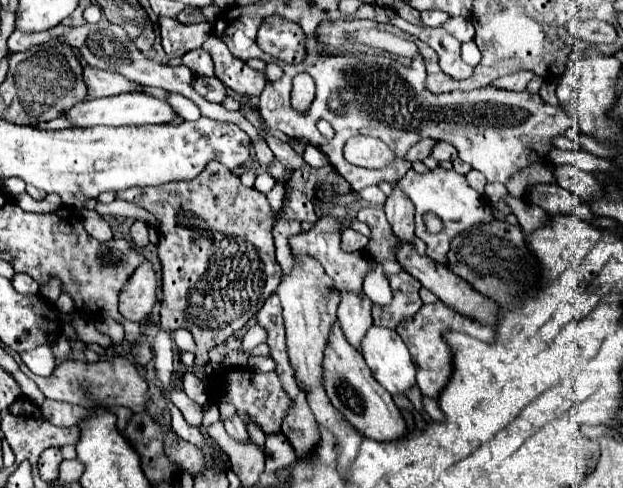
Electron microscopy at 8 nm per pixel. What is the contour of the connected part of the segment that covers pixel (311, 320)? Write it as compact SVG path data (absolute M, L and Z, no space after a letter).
M292 256L294 264L290 274L282 274L280 286L278 286L278 298L284 308L284 326L286 326L286 340L288 340L288 356L290 364L296 370L296 378L302 380L308 388L308 404L310 410L316 416L318 424L324 424L330 428L338 440L342 442L342 456L338 460L340 472L348 468L348 464L358 454L358 448L362 444L362 438L356 434L352 424L340 416L340 412L334 412L330 408L330 400L326 400L326 394L322 392L322 350L326 348L326 340L330 334L330 324L336 320L336 308L338 308L338 290L334 288L330 276L326 276L322 264L314 260L312 256Z

